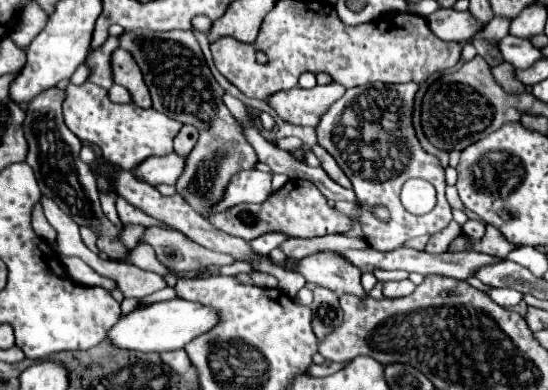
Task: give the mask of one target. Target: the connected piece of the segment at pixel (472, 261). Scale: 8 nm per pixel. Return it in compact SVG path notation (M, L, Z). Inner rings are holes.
M401 246L393 252L379 252L373 248L365 248L365 250L343 250L341 252L345 258L349 258L349 262L353 262L361 272L371 272L375 268L383 268L383 270L407 270L407 272L419 272L419 274L441 274L441 276L451 276L457 280L467 280L473 278L475 272L483 266L495 264L501 258L491 256L491 254L481 254L481 252L441 252L441 254L429 254L429 252L417 252L413 248Z

